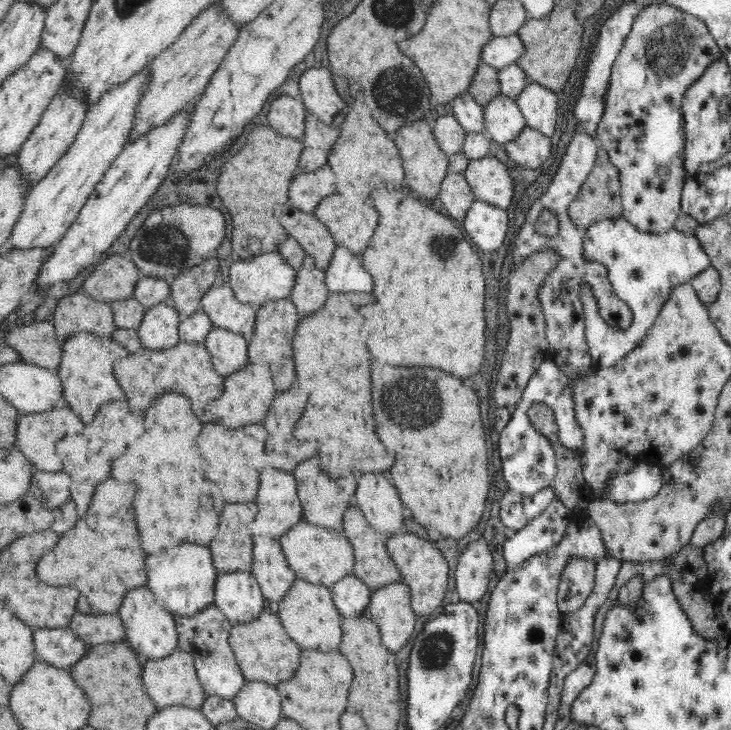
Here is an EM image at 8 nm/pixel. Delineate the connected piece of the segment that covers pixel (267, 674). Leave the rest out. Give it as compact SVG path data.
M266 609L252 622L232 625L228 642L246 681L260 681L271 685L288 681L300 662L302 648L288 636L280 617Z

